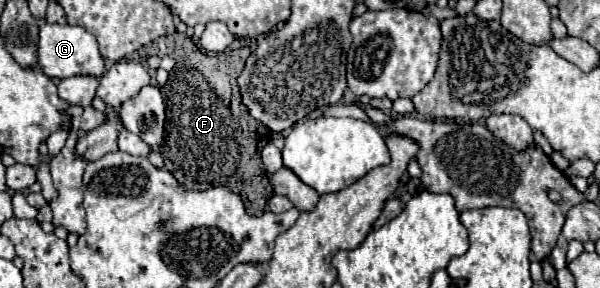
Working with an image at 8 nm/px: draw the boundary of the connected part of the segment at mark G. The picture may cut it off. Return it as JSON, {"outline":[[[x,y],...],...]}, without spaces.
{"outline":[[[42,24],[38,28],[38,68],[50,78],[68,78],[76,74],[100,76],[104,72],[104,60],[98,52],[98,42],[90,32],[70,24]]]}

